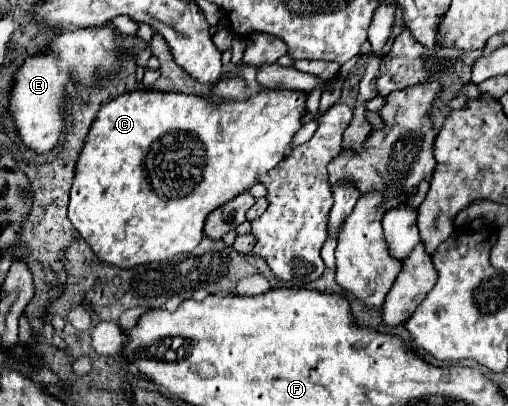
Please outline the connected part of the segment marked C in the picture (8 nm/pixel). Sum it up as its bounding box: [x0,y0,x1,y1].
[67,90,307,268]

